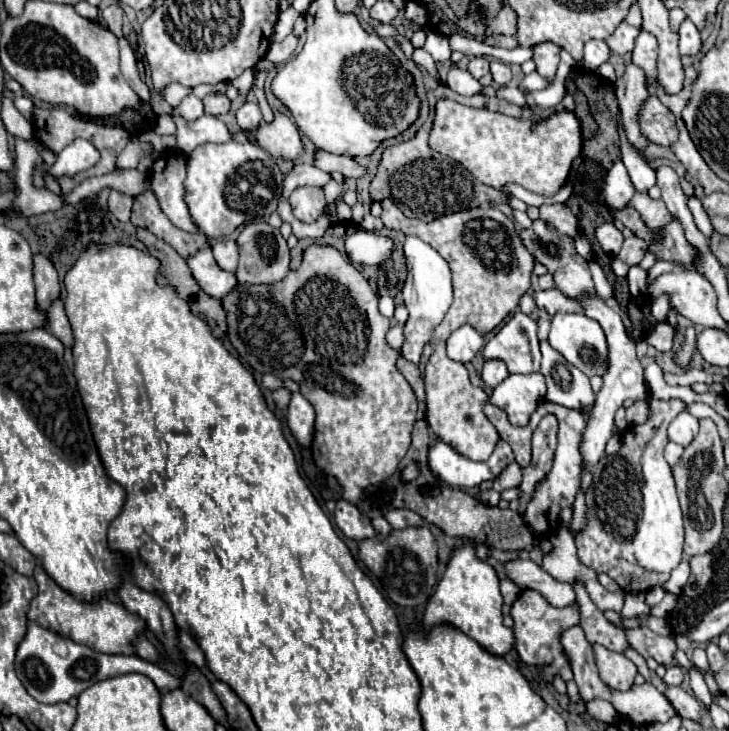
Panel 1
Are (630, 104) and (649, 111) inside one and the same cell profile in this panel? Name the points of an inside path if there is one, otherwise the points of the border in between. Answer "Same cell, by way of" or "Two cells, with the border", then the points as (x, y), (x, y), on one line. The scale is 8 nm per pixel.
Two cells, with the border (650, 94), (647, 100), (639, 107), (637, 115), (637, 121), (643, 132), (643, 137), (646, 137), (650, 142)

